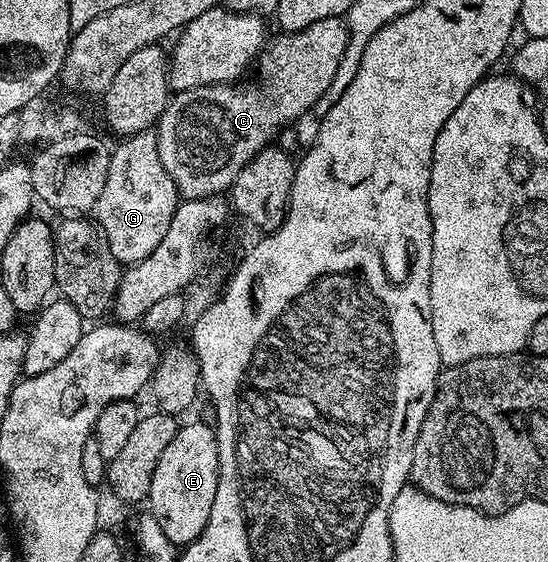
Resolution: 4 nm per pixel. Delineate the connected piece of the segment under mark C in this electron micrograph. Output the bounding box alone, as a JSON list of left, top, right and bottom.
[156,17,350,200]

